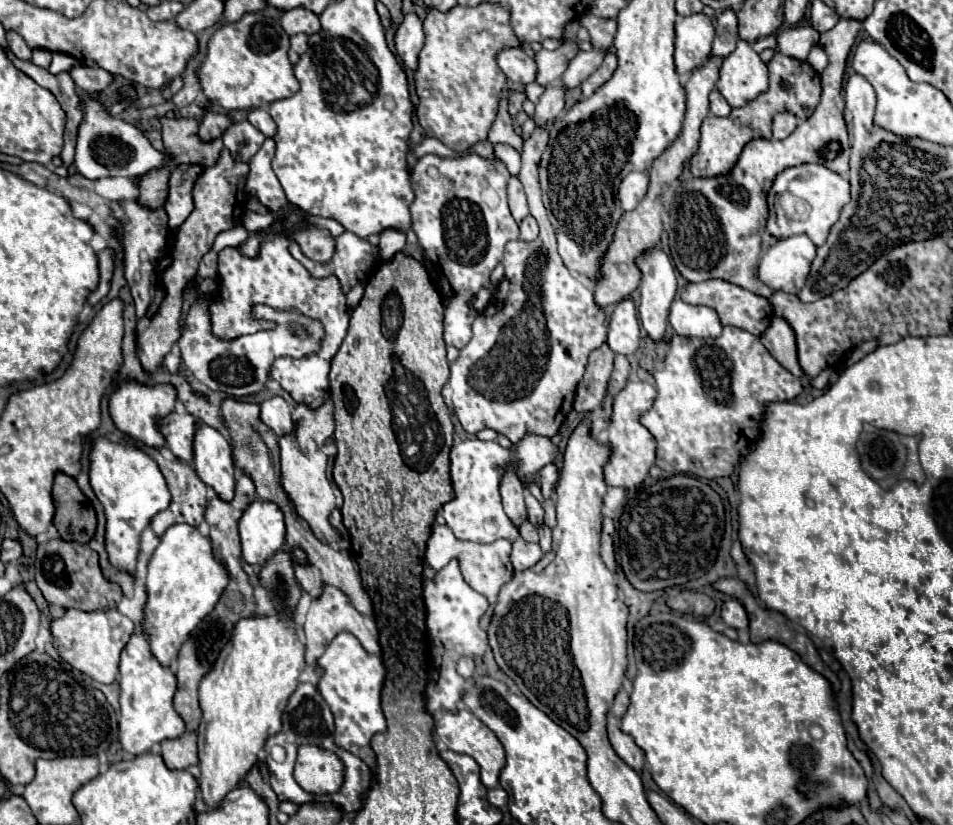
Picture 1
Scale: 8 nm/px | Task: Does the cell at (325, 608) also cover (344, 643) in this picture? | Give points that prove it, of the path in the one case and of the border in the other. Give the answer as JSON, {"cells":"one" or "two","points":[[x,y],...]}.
{"cells":"two","points":[[321,658],[325,653],[325,648],[333,641],[333,638],[342,633],[353,634],[361,643],[362,649],[365,649],[365,652],[370,654]]}

